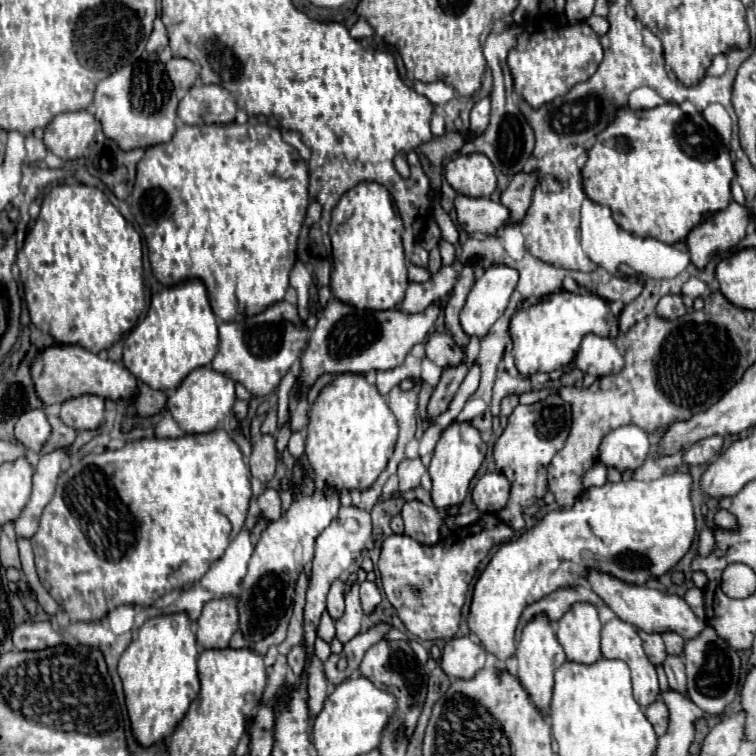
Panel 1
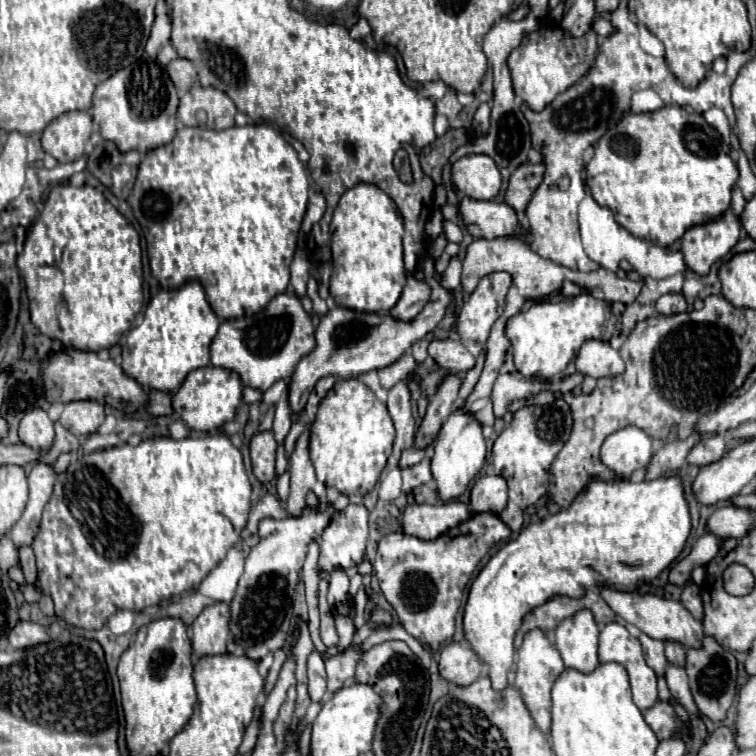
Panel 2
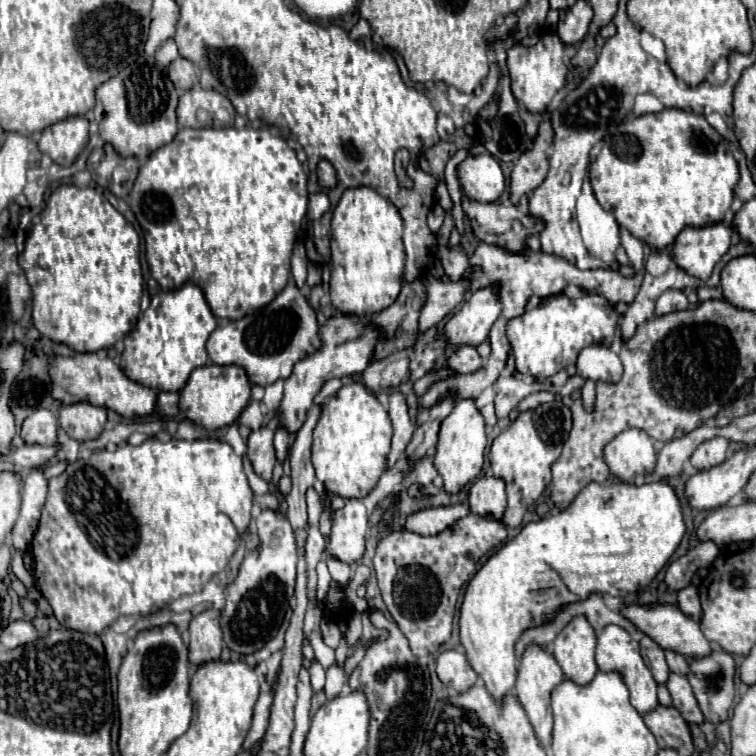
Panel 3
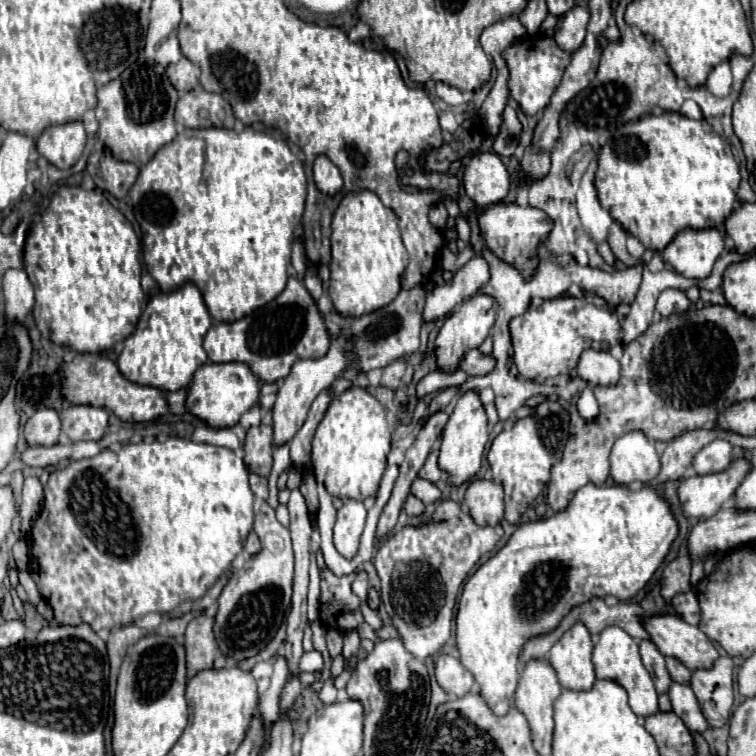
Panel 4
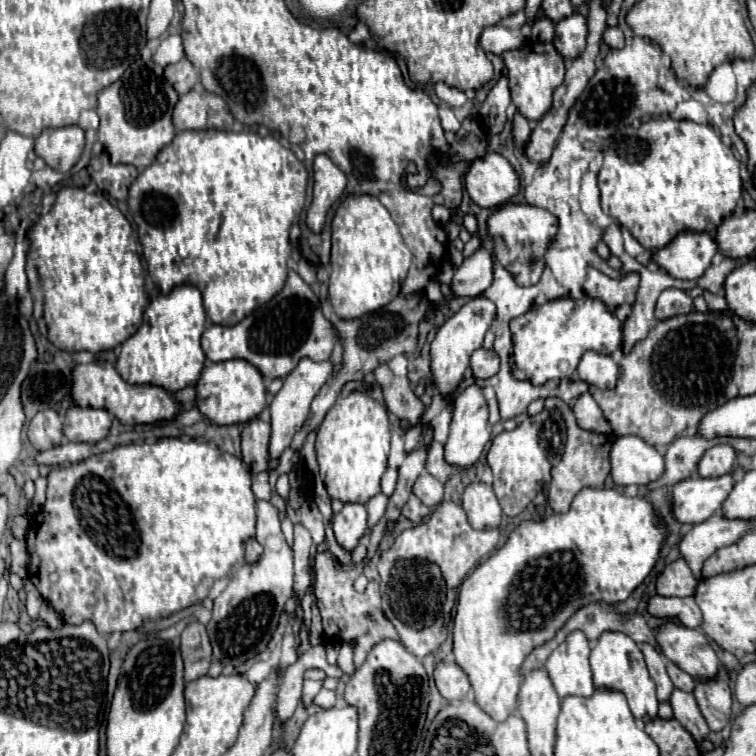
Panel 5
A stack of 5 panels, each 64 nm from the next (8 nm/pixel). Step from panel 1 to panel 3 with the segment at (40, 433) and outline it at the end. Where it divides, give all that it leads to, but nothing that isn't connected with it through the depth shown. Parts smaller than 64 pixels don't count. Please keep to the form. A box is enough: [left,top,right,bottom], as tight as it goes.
[22,410,58,446]

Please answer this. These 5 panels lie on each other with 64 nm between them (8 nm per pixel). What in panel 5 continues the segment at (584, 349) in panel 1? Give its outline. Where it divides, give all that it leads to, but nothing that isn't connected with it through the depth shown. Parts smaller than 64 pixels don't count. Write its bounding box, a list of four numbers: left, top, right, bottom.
[578,352,618,388]

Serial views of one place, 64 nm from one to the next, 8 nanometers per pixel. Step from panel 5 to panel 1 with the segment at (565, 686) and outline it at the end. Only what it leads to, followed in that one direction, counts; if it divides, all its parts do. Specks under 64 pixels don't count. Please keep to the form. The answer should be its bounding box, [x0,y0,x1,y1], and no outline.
[556,602,602,664]

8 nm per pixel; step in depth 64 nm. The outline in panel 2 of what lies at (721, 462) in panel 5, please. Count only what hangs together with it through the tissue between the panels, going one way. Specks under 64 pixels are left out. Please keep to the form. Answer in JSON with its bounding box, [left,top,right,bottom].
[688,434,726,466]

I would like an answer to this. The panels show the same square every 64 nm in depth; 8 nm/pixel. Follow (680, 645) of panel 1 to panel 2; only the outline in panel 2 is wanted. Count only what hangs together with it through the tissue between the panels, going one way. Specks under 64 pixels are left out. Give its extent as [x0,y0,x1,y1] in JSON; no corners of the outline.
[666,642,686,668]

